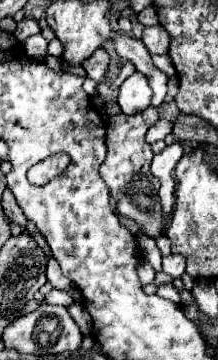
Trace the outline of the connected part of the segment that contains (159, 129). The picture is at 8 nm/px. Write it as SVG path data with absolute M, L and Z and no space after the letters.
M157 120L157 124L147 130L145 138L149 140L149 144L153 144L153 142L157 142L157 140L165 140L165 136L171 132L171 126L173 126L173 124L171 124L169 120Z

